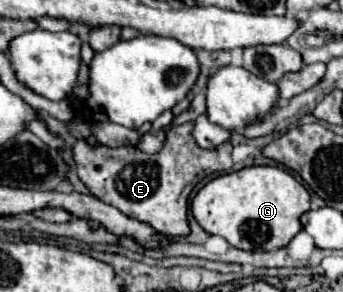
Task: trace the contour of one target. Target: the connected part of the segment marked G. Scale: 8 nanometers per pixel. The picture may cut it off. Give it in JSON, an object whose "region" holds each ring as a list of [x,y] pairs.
{"region":[[[250,166],[210,180],[190,206],[196,222],[240,250],[284,248],[300,230],[300,216],[310,210],[308,190],[278,166]]]}

